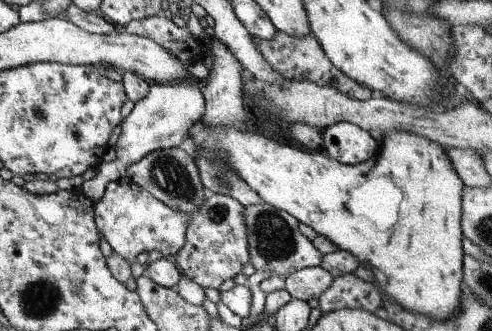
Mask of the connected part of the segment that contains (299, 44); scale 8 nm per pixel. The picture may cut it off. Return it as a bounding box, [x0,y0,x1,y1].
[253,31,374,100]

